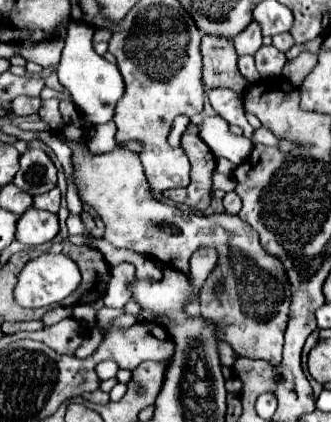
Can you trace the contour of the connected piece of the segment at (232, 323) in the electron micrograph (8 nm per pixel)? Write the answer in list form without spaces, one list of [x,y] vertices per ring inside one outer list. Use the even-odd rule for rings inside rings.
[[[68,143],[74,151],[74,179],[78,195],[86,205],[92,205],[102,217],[106,229],[104,239],[114,247],[138,251],[146,257],[166,261],[168,267],[182,273],[190,271],[190,257],[200,247],[214,247],[218,261],[214,271],[204,281],[200,293],[200,315],[216,325],[216,335],[226,341],[236,355],[248,359],[266,359],[272,367],[282,361],[284,331],[290,307],[290,283],[282,263],[268,257],[260,247],[258,235],[238,215],[194,215],[174,205],[156,201],[150,195],[140,159],[120,147],[110,153],[90,157],[88,149]],[[216,283],[224,283],[224,293],[214,293]]]

